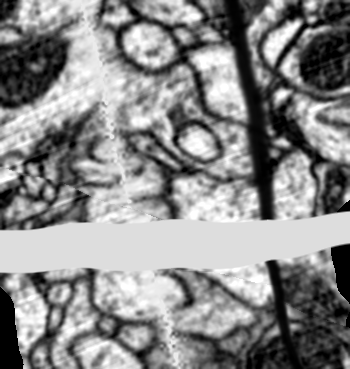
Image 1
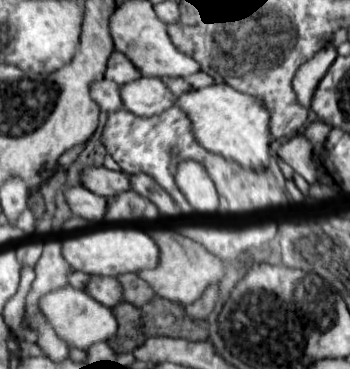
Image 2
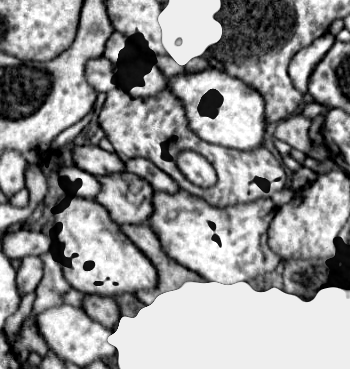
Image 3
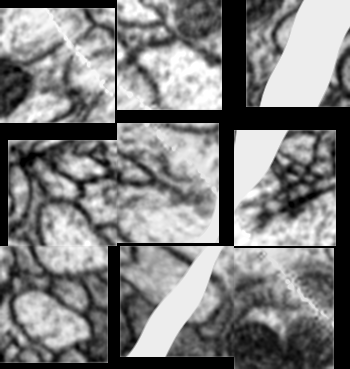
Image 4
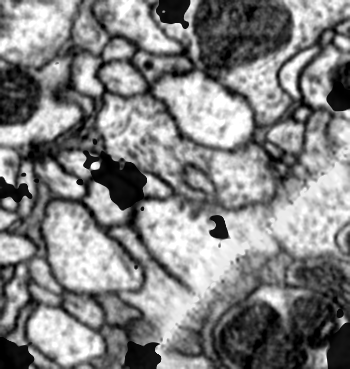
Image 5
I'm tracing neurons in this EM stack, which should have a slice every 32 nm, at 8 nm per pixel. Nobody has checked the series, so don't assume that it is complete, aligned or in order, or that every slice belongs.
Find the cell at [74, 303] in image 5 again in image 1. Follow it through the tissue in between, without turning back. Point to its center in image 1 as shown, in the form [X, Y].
[138, 337]

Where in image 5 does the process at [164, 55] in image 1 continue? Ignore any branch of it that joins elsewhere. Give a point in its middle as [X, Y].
[123, 78]

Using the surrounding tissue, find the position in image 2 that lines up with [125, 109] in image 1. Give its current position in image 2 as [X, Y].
[129, 150]

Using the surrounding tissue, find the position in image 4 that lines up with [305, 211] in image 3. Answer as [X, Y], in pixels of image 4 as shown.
[302, 222]

